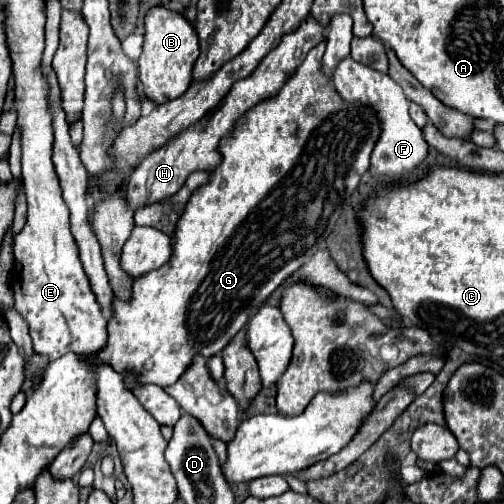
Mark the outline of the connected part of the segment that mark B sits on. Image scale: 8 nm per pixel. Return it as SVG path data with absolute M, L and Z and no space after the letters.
M155 5L145 15L145 43L139 57L139 81L149 99L155 103L165 103L177 99L191 85L191 69L199 55L199 37L195 27L181 13Z

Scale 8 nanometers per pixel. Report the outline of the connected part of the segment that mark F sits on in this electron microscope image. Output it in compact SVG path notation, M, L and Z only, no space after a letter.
M347 57L347 61L343 61L339 69L335 69L333 85L343 101L359 101L361 105L373 109L375 115L379 117L381 133L373 147L371 165L369 165L369 173L373 177L387 177L391 183L397 183L403 181L407 175L411 175L427 159L429 145L423 139L421 129L409 117L409 101L403 89L389 75L359 65L357 61Z

